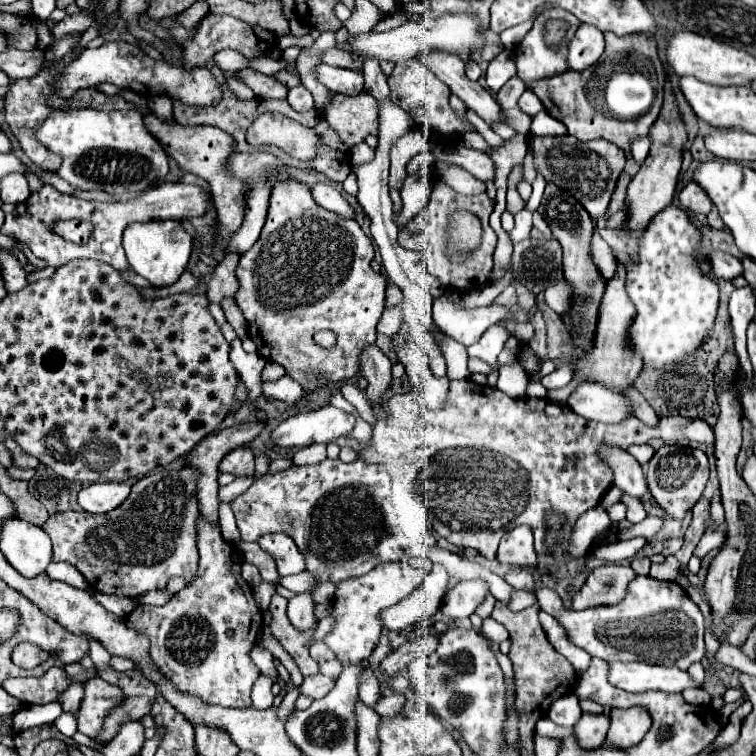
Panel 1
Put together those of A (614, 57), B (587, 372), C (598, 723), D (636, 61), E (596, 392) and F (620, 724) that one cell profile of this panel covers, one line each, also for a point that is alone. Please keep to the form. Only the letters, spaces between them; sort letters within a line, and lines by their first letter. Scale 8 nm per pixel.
A D
B
C
E
F

